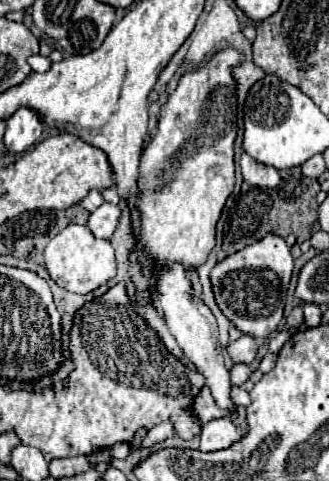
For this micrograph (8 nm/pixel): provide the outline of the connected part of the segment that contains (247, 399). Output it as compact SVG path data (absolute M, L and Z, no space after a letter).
M231 386L231 400L235 402L235 406L249 406L251 404L251 396L247 390L243 390L241 386Z

